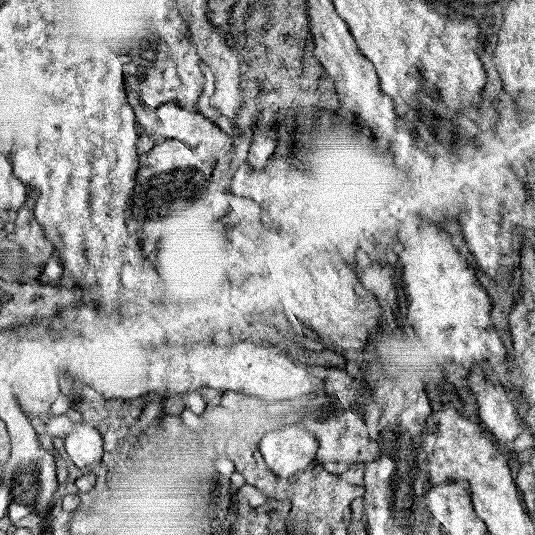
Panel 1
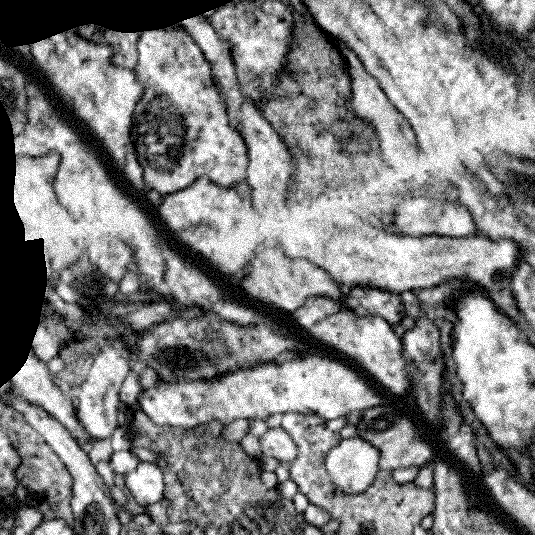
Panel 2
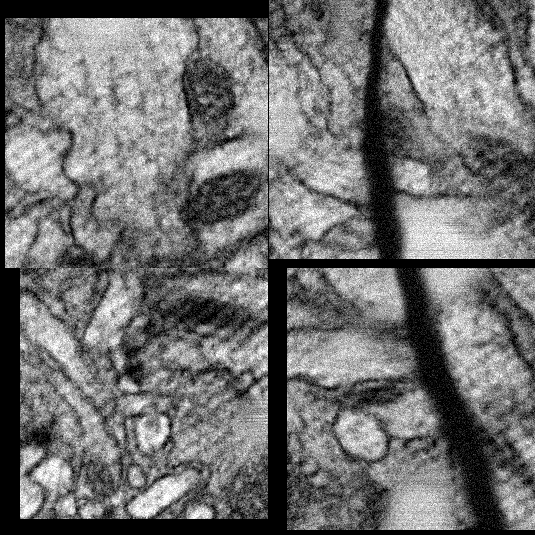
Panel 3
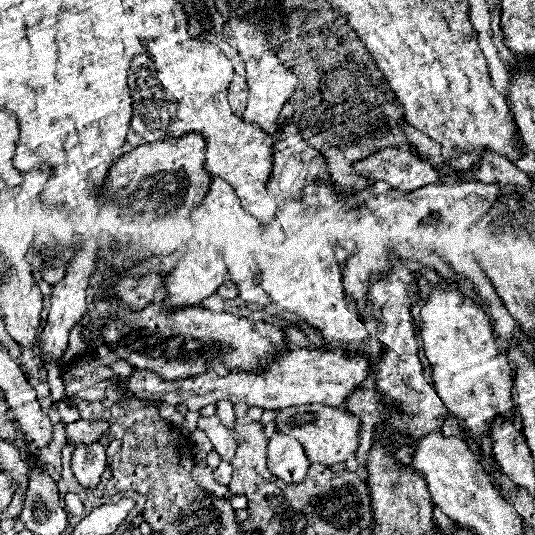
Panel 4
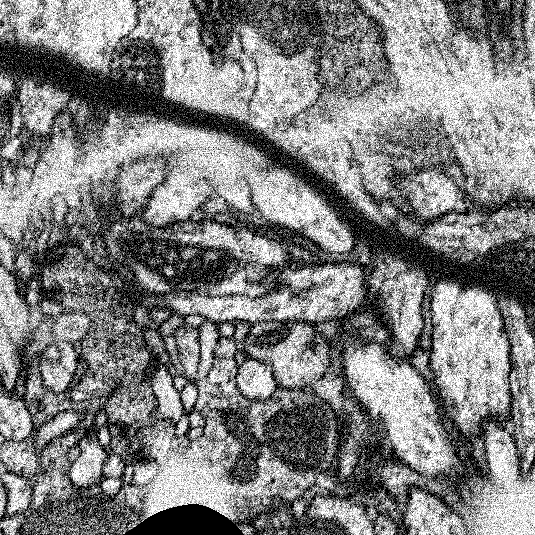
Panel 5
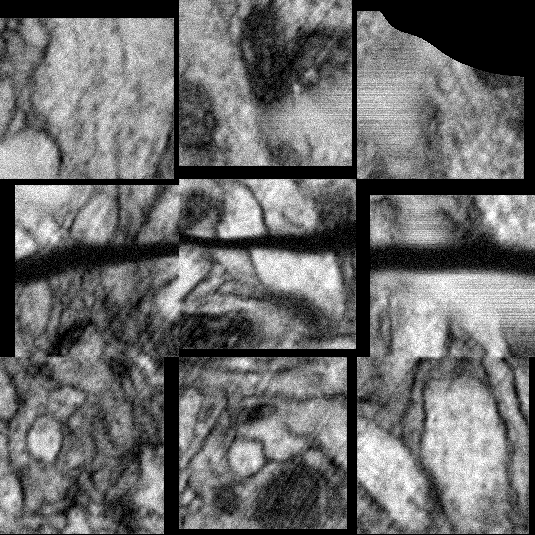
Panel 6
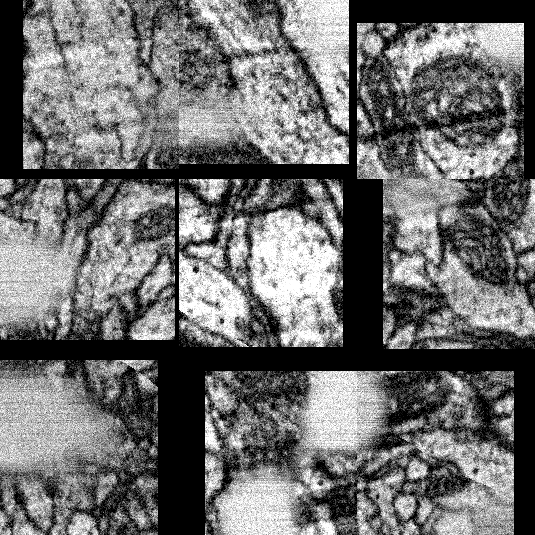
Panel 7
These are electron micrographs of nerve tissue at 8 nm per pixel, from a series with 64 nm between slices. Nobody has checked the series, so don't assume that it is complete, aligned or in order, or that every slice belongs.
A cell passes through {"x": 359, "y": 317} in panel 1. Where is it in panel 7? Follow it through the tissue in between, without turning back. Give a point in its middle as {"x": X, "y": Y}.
{"x": 477, "y": 281}

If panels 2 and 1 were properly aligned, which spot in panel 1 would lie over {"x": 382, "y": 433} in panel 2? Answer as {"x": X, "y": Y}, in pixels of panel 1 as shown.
{"x": 316, "y": 422}

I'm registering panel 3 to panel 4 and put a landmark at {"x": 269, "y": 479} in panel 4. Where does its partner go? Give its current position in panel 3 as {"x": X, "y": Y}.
{"x": 345, "y": 456}

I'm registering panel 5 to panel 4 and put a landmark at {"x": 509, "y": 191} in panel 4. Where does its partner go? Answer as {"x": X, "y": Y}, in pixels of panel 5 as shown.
{"x": 527, "y": 224}

